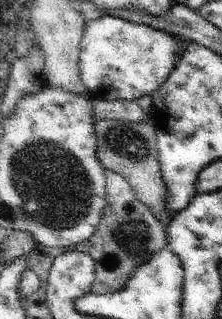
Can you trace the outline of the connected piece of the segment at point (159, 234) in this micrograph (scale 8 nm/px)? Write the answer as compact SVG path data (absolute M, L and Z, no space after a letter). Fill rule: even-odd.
M108 170L105 178L107 206L104 208L100 225L88 241L76 246L76 251L88 254L95 263L95 280L91 292L96 295L110 295L124 290L134 270L166 246L164 226L157 216L140 202L130 184L120 174Z

